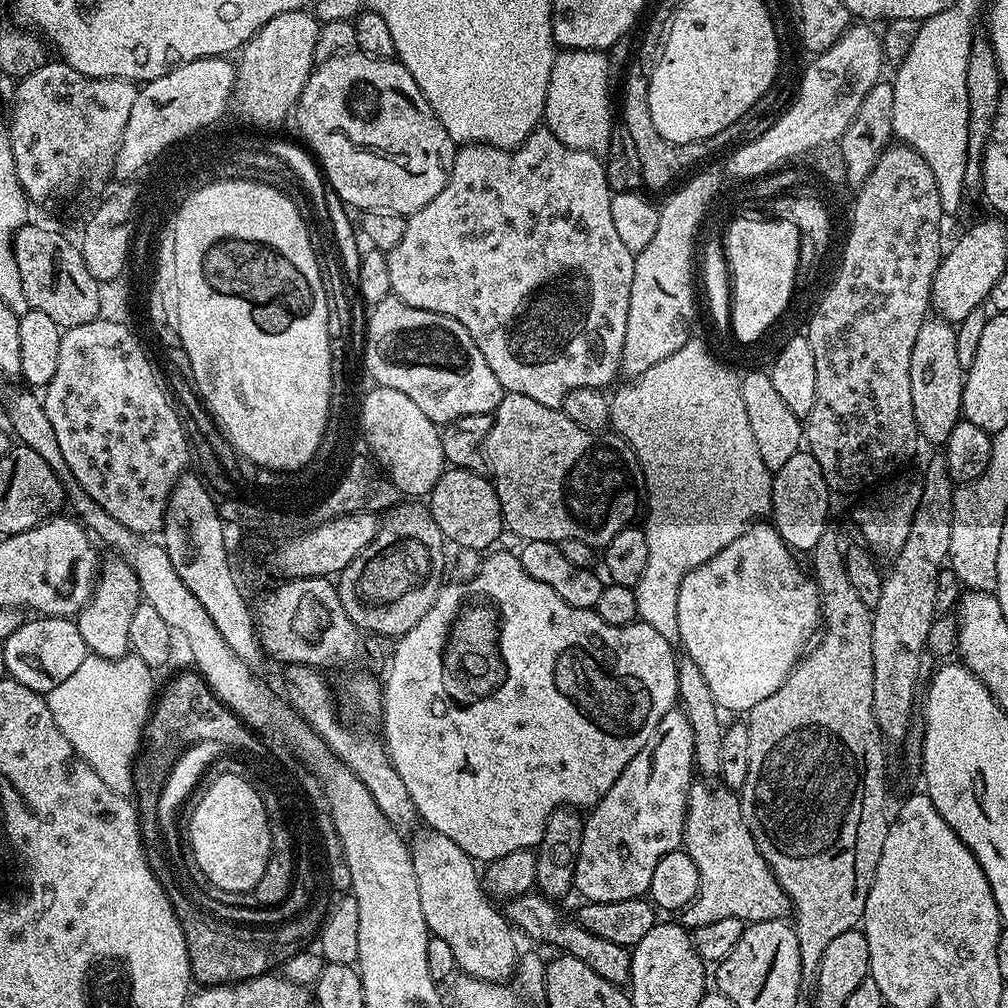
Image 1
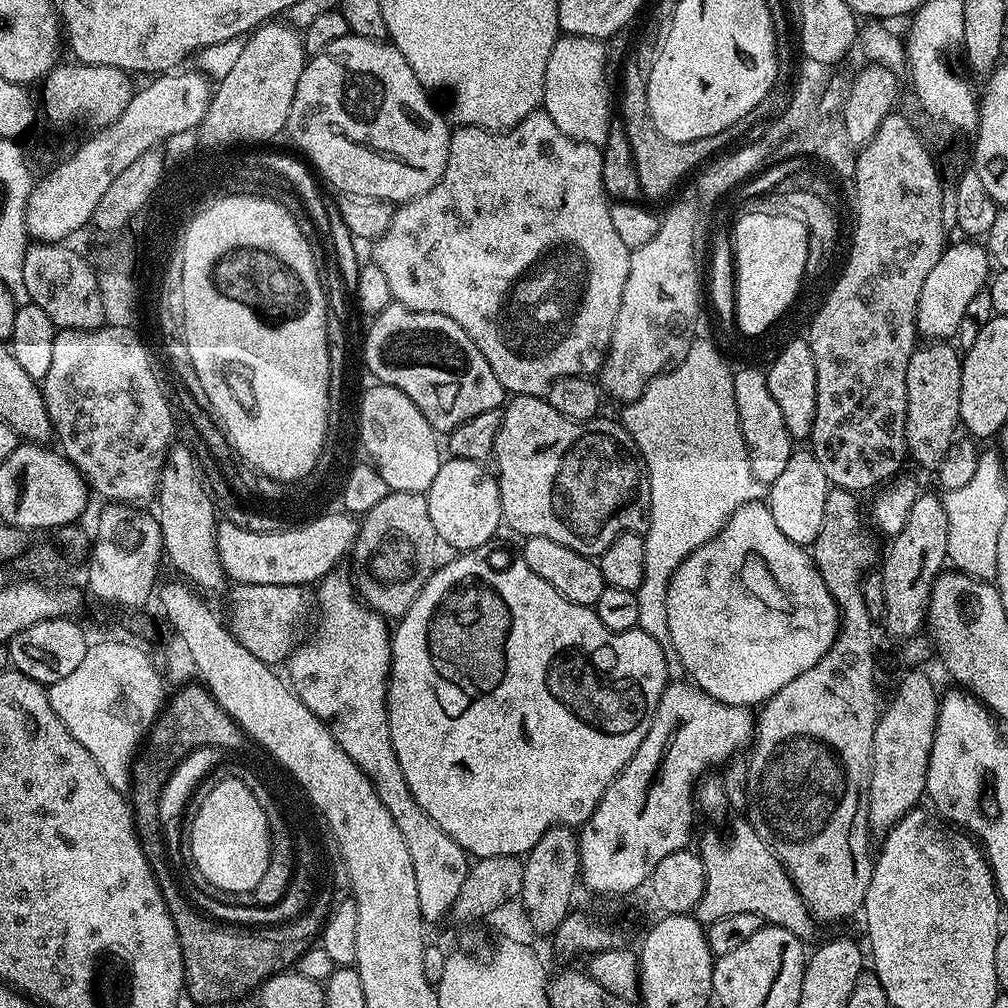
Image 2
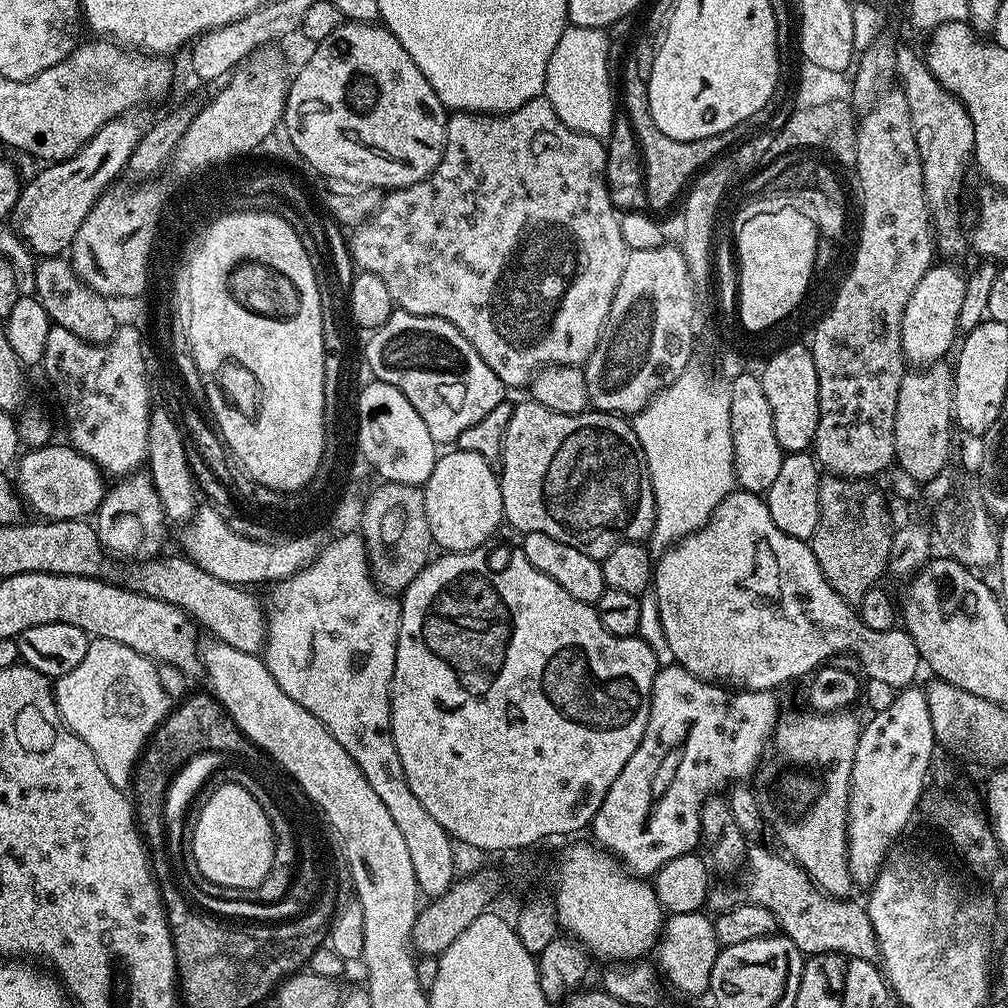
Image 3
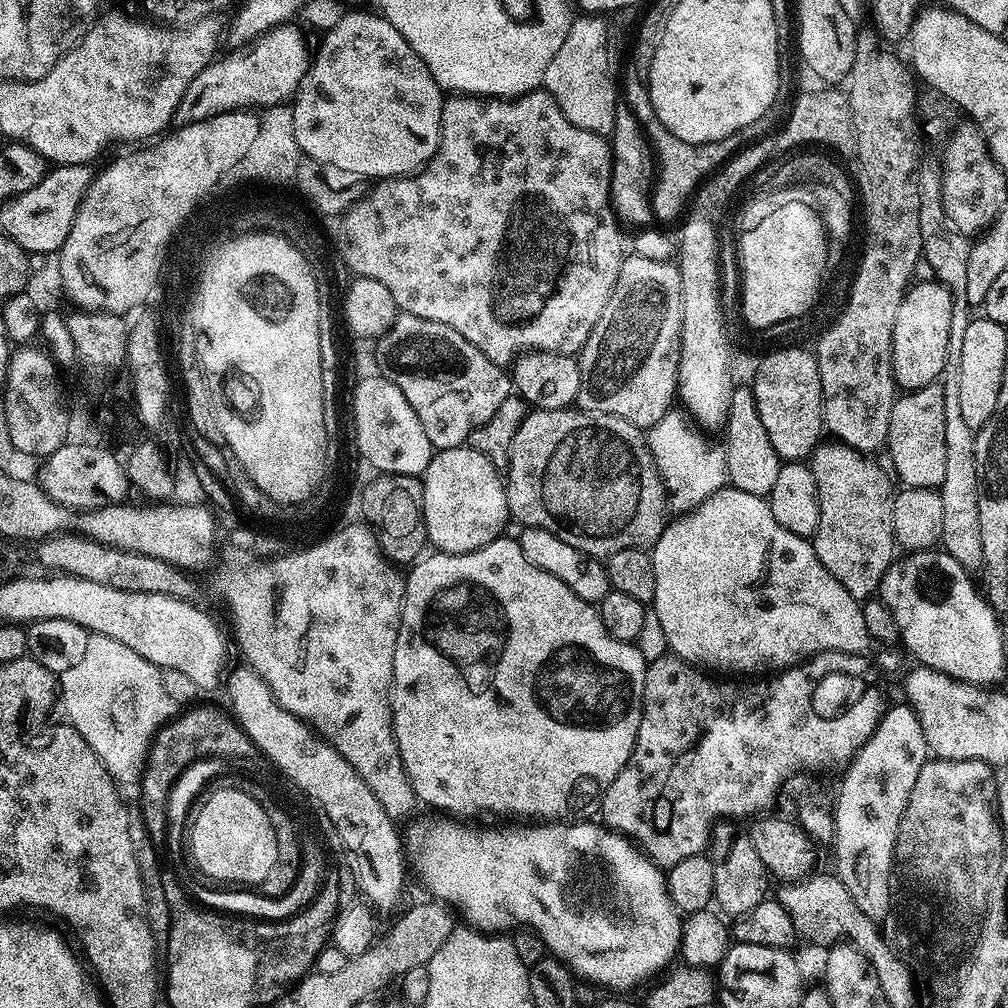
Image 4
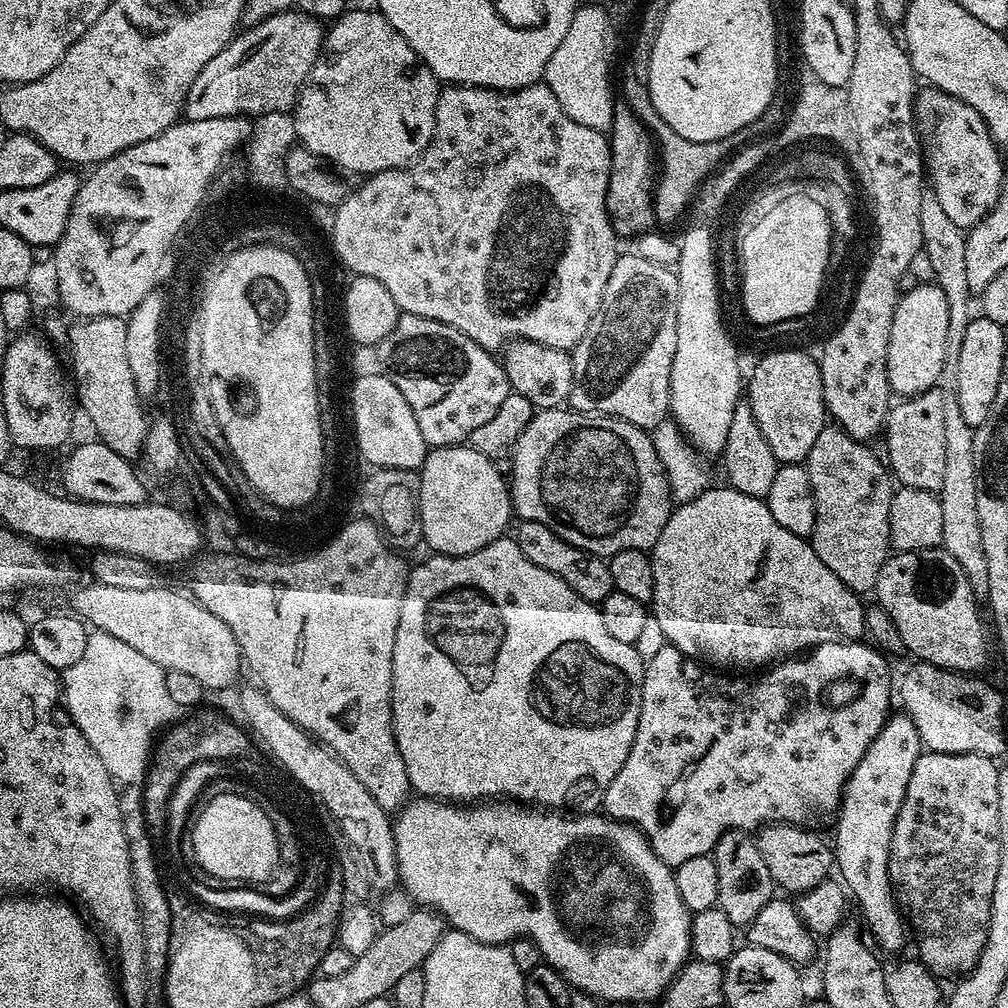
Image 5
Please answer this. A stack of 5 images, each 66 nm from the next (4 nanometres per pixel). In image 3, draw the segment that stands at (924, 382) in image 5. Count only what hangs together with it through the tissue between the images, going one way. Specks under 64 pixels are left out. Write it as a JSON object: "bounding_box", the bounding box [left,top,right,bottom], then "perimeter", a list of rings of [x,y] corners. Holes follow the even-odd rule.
{"bounding_box":[902,262,968,366],"perimeter":[[[948,262],[933,263],[922,282],[914,286],[910,302],[906,302],[906,314],[902,314],[902,350],[909,365],[927,366],[943,361],[944,355],[948,351],[951,353],[957,343],[958,310],[962,310],[962,297],[966,295],[968,282],[963,271],[960,273],[951,266]]]}

